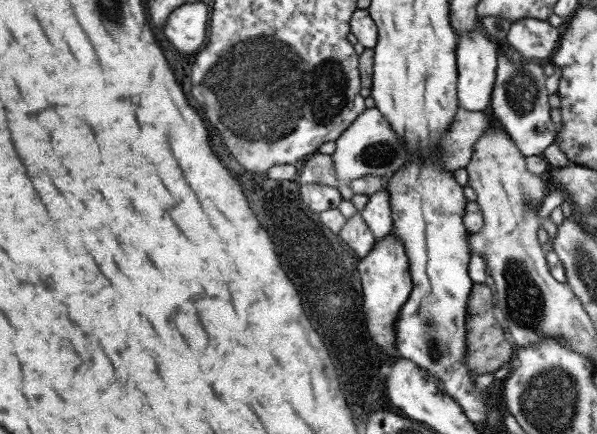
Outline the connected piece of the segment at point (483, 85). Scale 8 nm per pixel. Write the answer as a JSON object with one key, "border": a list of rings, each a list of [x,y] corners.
{"border":[[[479,27],[457,35],[455,47],[457,107],[469,111],[484,112],[488,111],[490,96],[494,86],[497,48],[489,37],[485,37],[487,33],[479,33],[477,29]]]}

